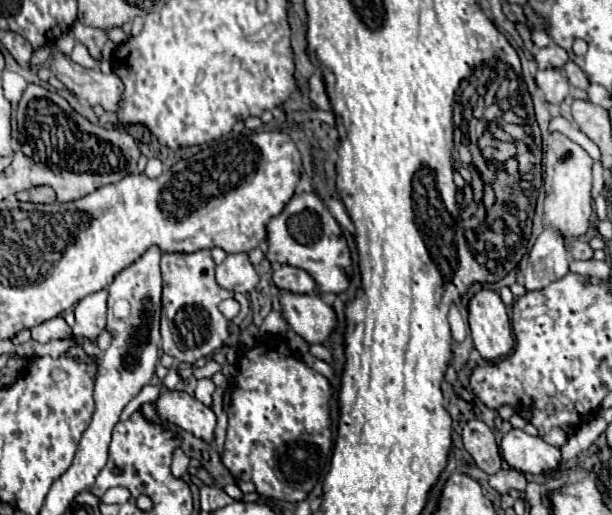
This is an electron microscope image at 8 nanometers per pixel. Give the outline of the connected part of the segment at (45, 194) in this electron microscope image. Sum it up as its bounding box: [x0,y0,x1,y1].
[18,186,56,204]

